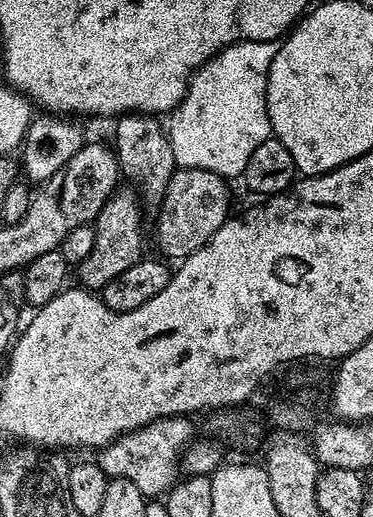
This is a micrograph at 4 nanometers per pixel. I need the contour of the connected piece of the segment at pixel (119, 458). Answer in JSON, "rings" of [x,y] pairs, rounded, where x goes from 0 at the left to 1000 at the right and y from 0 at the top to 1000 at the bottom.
{"rings":[[[496,807],[421,810],[268,867],[257,874],[255,892],[284,919],[351,930],[351,938],[365,938],[373,954],[391,961],[408,959],[408,950],[421,961],[440,959],[477,932],[475,903],[480,911],[491,896],[491,874],[520,855],[523,839],[517,841],[517,826],[507,816]]]}

